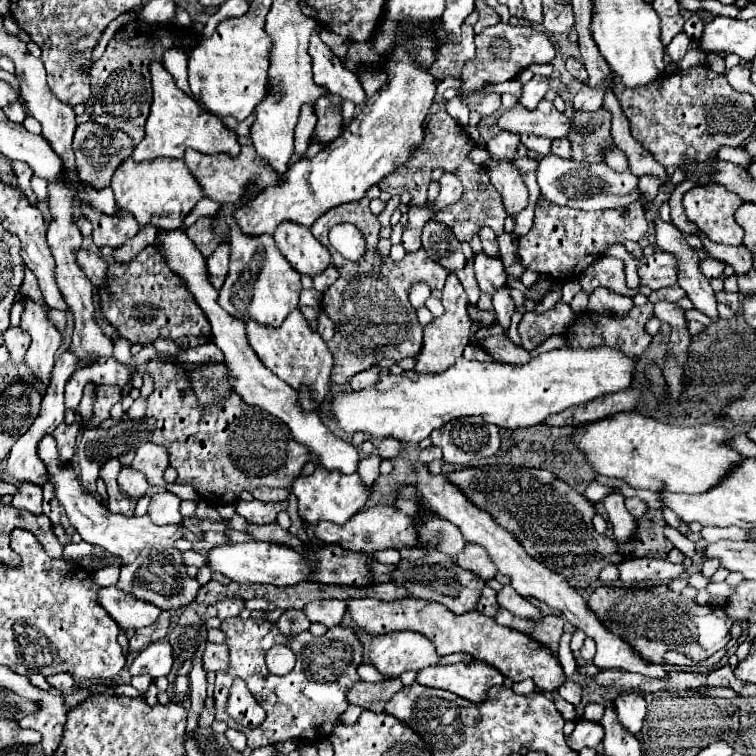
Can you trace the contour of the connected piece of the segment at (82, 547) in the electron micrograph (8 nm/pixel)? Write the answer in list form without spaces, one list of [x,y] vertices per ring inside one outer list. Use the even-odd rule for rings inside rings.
[[[72,542],[72,544],[64,546],[64,558],[70,560],[70,562],[78,562],[82,556],[90,554],[92,548],[94,548],[94,546],[90,546],[90,544],[86,544],[86,542],[80,542],[80,544],[74,544],[74,542]]]

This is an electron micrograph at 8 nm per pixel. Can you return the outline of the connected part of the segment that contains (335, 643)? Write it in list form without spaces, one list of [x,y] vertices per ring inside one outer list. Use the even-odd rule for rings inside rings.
[[[226,618],[222,622],[222,632],[228,636],[226,646],[230,648],[230,666],[226,674],[244,678],[248,690],[256,702],[266,710],[266,720],[262,726],[248,730],[240,726],[240,731],[248,738],[248,748],[262,748],[268,744],[280,744],[286,740],[322,740],[328,738],[340,722],[340,716],[348,708],[346,692],[360,682],[358,666],[364,662],[364,650],[356,632],[348,626],[332,626],[324,636],[312,636],[310,632],[300,632],[296,636],[284,636],[276,622],[262,618]],[[272,644],[286,644],[294,650],[298,662],[296,668],[286,676],[270,676],[264,664],[264,654]]]

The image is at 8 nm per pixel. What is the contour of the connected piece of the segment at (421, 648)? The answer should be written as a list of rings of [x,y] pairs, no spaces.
[[[390,632],[374,638],[370,646],[370,662],[384,674],[398,678],[406,670],[422,670],[434,664],[456,664],[472,660],[468,654],[438,656],[434,644],[418,632]]]

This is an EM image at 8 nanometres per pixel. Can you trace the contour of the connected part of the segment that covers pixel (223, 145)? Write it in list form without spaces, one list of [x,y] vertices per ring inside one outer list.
[[[152,64],[152,88],[154,88],[154,102],[150,108],[150,116],[146,120],[146,136],[134,150],[136,162],[154,160],[160,156],[168,158],[182,158],[188,148],[194,148],[202,154],[230,154],[232,158],[238,156],[240,144],[232,130],[228,130],[218,116],[202,110],[194,98],[184,94],[176,84],[174,78],[166,72],[162,64]]]

